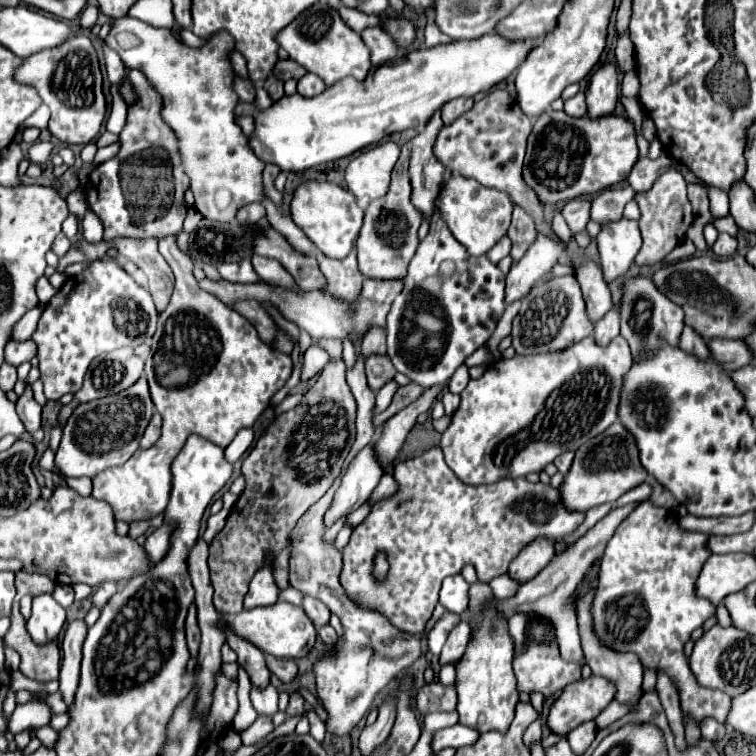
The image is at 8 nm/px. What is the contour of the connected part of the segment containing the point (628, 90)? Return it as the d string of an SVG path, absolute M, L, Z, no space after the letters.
M629 70L629 72L623 74L621 94L623 94L623 96L637 96L637 94L639 94L639 80L637 80L635 70Z

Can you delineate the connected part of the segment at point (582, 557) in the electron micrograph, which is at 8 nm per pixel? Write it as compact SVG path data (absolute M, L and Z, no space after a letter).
M635 504L613 508L601 522L597 522L591 530L587 530L587 534L583 534L583 538L567 544L535 578L525 582L513 598L499 600L499 610L507 618L511 618L513 612L523 612L527 616L531 612L539 612L539 614L551 618L551 622L557 624L557 630L561 632L559 650L563 654L563 660L579 662L581 666L585 666L585 658L583 658L583 650L581 650L581 642L579 642L579 630L577 630L577 616L573 614L571 604L567 604L567 598L571 598L571 594L575 592L583 574L587 574L587 570L591 570L591 566L603 556L603 550L605 550L607 542L611 540L611 534L615 534L619 522L623 522L623 518L627 518L627 514L631 514L633 508L635 508Z

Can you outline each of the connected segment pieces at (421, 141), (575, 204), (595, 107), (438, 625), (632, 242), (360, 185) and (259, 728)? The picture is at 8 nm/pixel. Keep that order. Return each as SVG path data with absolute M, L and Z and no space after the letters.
M441 110L435 112L435 118L427 122L423 132L419 132L411 140L411 160L409 160L409 176L413 184L413 204L419 206L425 218L433 212L433 200L437 196L437 188L441 186L441 178L445 178L445 166L433 154L433 142L443 126Z
M575 198L575 200L569 200L565 206L563 206L563 216L571 228L571 232L581 232L585 230L587 222L591 220L589 218L589 210L591 210L591 200L589 198Z
M611 62L599 66L587 88L589 118L599 118L611 114L619 100L619 68Z
M445 612L445 614L435 622L433 630L431 630L429 636L427 636L429 652L431 652L431 654L437 656L437 654L441 652L441 648L443 648L447 636L449 636L449 632L451 632L459 622L463 622L463 616L459 616L459 614L451 614L451 612Z
M627 218L615 224L607 224L597 236L597 244L601 254L603 278L609 284L627 274L635 254L639 252L641 248L639 224Z
M385 142L361 156L357 156L345 170L349 192L359 202L371 202L387 194L389 174L399 158L399 146Z
M257 716L257 720L241 732L241 738L243 738L243 744L257 744L261 742L263 738L267 738L267 734L273 732L273 722L271 722L271 716Z

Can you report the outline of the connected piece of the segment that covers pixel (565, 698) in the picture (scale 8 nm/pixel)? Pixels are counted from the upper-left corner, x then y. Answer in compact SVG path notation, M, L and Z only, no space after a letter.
M591 676L569 684L553 702L547 726L553 734L567 736L579 724L595 720L597 714L613 700L613 696L615 686L601 676Z

